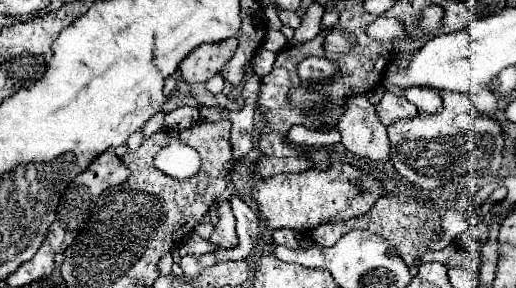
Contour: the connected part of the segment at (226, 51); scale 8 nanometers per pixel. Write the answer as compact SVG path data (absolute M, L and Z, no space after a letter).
M230 37L222 43L204 43L202 47L194 49L186 59L180 63L180 75L186 83L204 83L214 77L222 65L234 55L238 47L238 39Z

